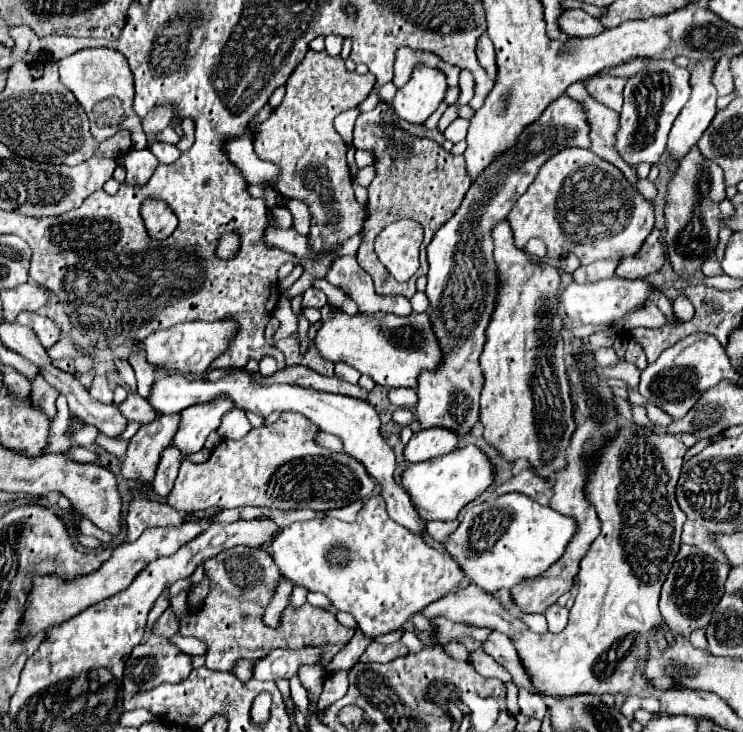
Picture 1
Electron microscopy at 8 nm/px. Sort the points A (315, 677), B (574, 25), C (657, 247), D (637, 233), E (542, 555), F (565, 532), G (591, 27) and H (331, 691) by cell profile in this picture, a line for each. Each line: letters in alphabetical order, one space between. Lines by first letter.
A
B G
C
D
E F
H

